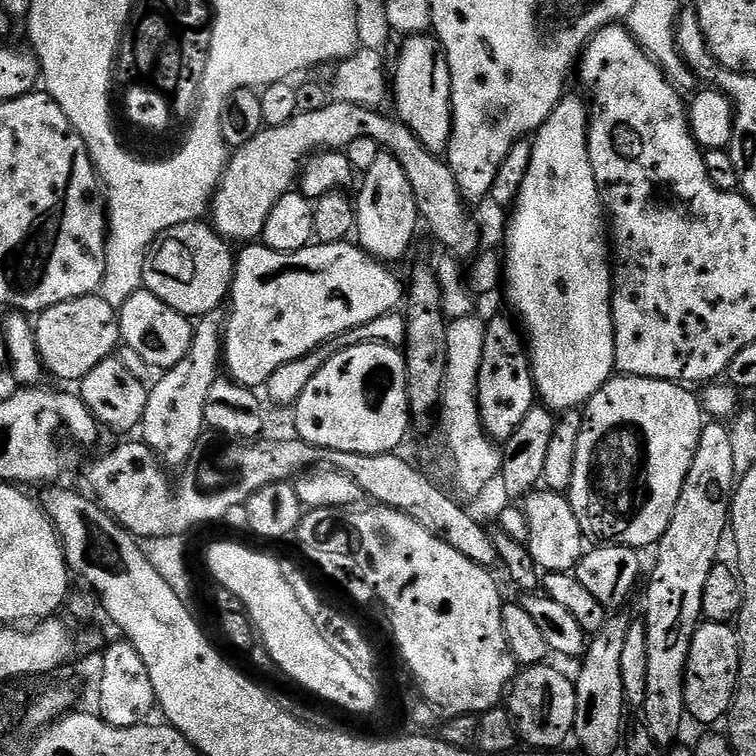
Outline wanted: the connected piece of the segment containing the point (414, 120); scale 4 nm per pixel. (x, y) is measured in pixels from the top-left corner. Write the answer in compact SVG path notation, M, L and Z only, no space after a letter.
M432 34L410 36L401 44L404 45L396 60L396 84L394 80L395 115L415 134L418 142L426 146L426 150L443 153L452 133L452 79L448 58Z

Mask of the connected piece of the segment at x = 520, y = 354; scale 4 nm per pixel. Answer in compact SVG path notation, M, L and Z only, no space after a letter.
M511 315L508 316L496 316L493 320L487 321L486 342L482 346L482 364L478 366L476 401L480 411L480 421L484 431L496 442L508 440L510 434L518 430L522 418L530 414L533 404L538 400L525 337L517 321Z

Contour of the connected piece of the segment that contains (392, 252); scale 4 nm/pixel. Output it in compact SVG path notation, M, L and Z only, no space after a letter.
M382 150L377 160L362 174L361 180L364 181L360 184L360 193L354 196L354 236L359 247L377 260L393 262L402 259L416 236L416 224L421 223L420 211L414 202L414 190L410 186L410 178L406 178L406 170L402 170L398 158Z

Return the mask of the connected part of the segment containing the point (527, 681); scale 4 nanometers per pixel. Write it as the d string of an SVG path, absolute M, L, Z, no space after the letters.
M545 662L543 664L535 664L533 668L524 668L523 671L517 675L516 679L512 681L510 685L510 691L506 696L506 707L509 712L512 713L512 721L516 724L516 731L518 733L519 739L524 740L532 748L556 748L564 739L571 737L573 735L572 727L574 726L574 714L576 713L576 685L574 683L573 677L563 676L556 668L551 668L551 663Z

